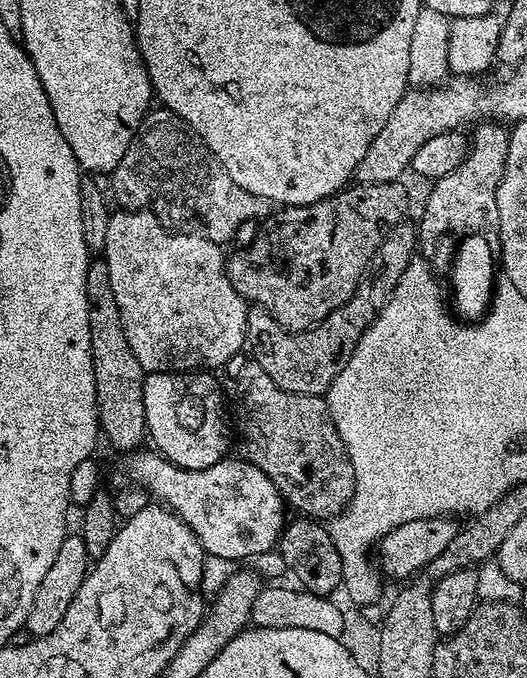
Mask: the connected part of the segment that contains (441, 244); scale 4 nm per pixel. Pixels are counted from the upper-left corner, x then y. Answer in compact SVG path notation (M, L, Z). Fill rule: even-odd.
M480 122L471 129L468 156L450 174L431 185L417 229L417 251L435 271L447 271L458 241L475 230L499 227L497 194L506 170L509 129L500 122Z

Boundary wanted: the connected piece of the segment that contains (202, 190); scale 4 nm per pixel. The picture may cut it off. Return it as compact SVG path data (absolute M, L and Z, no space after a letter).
M156 106L149 111L145 116L143 122L140 123L140 131L136 133L136 136L130 142L130 146L126 150L126 154L122 154L122 162L118 162L118 166L112 173L110 173L110 180L112 180L112 192L116 195L116 200L121 209L124 210L147 210L160 217L165 224L169 226L188 226L191 220L201 220L202 231L205 236L209 236L216 244L221 246L227 245L227 240L231 241L235 237L242 222L247 222L251 219L257 221L263 221L264 217L272 215L274 211L274 205L270 203L266 198L258 198L258 194L250 194L250 190L242 190L238 186L238 182L234 182L234 178L230 178L230 174L226 174L224 167L218 162L218 158L214 158L214 154L207 146L202 142L202 138L195 132L194 129L189 128L186 122L182 122L182 118L178 118L178 114L174 114L170 109L163 106Z

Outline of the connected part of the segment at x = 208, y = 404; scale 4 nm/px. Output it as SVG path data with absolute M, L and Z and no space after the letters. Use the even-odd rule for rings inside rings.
M200 370L194 372L152 372L147 373L144 377L143 384L143 406L146 409L147 420L147 437L149 441L154 442L153 447L160 453L161 456L166 457L172 464L179 466L182 469L206 469L207 466L216 465L218 461L225 459L227 455L226 448L232 443L232 430L228 421L226 422L226 414L224 412L224 398L219 384L211 377L211 373Z

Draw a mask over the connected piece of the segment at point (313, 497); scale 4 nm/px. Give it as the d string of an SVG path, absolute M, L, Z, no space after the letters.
M251 362L246 366L242 366L242 371L234 378L234 384L236 384L236 424L234 420L234 436L237 441L240 439L239 455L243 459L249 460L254 466L258 466L258 470L262 470L268 475L270 482L274 482L274 486L283 496L289 509L297 508L300 511L297 513L321 522L328 522L339 516L354 494L354 466L350 462L346 446L334 426L334 418L328 409L327 399L324 396L307 396L306 394L294 394L293 392L282 390L276 385L274 378L270 378L270 374L266 374L266 370L262 370L262 366Z

